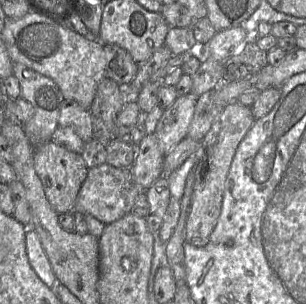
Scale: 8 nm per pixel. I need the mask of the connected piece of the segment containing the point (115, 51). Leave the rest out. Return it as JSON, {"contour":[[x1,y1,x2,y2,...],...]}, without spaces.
{"contour":[[104,44,106,58,106,77,118,85,126,85,132,81,138,70,131,55,123,48,114,44]]}

